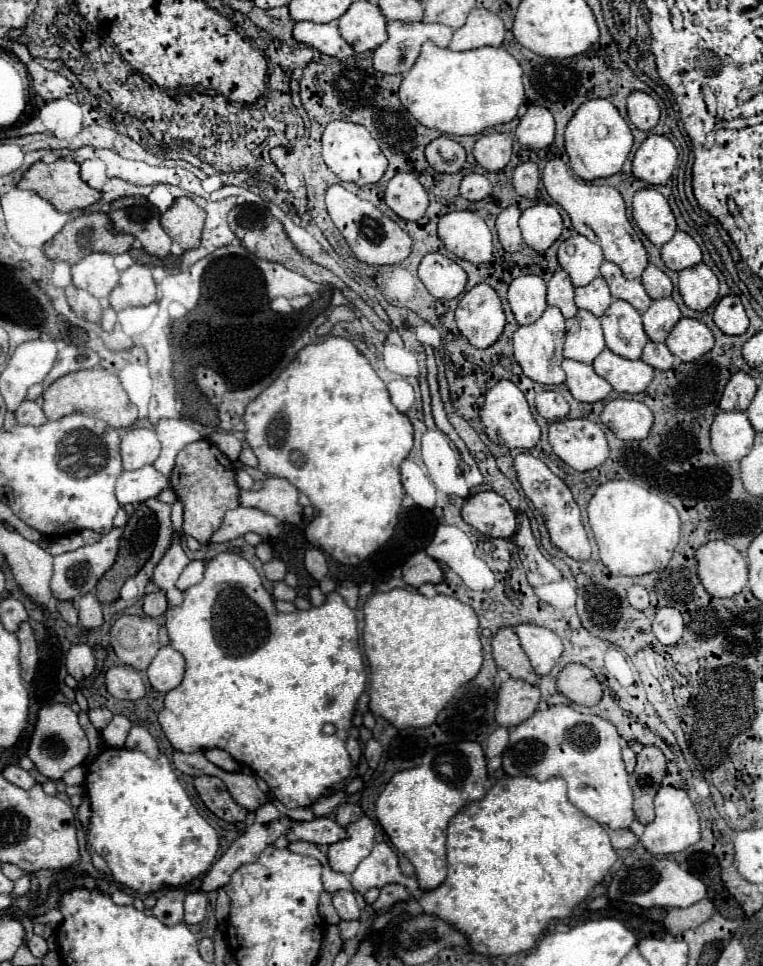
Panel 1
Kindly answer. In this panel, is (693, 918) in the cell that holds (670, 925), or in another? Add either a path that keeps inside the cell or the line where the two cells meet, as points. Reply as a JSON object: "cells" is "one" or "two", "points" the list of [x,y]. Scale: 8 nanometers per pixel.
{"cells":"one","points":[[682,922]]}

